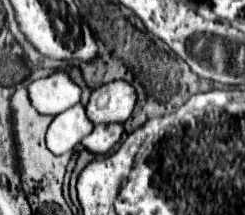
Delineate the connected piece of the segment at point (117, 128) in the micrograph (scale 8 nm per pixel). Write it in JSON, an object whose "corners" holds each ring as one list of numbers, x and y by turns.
{"corners":[[122,123,96,125,94,131,82,141,82,145,92,153,106,153,120,141,122,133,124,133,124,125]]}

